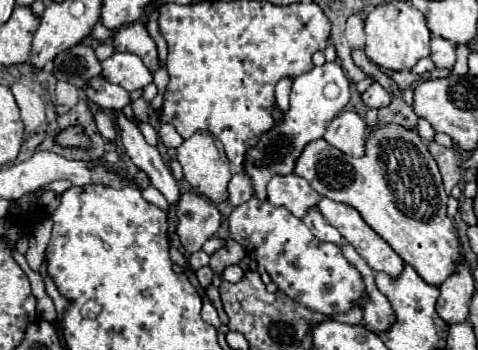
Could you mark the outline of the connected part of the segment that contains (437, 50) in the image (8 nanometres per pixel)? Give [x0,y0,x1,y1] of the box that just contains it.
[430,37,456,69]

